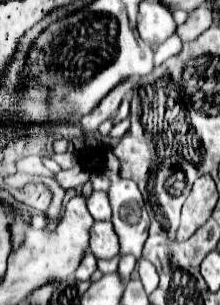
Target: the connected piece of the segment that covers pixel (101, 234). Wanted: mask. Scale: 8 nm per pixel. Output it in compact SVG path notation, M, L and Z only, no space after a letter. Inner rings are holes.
M96 222L90 228L90 252L98 260L108 260L108 258L118 256L120 244L118 244L118 236L112 228L112 222Z

